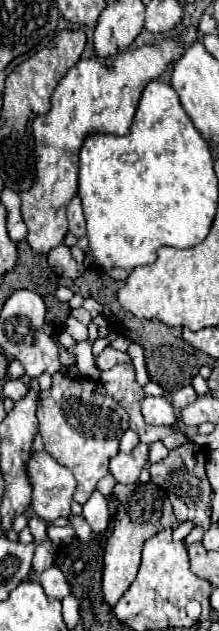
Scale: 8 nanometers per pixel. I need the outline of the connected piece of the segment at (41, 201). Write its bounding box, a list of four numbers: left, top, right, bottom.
[19,29,203,253]

